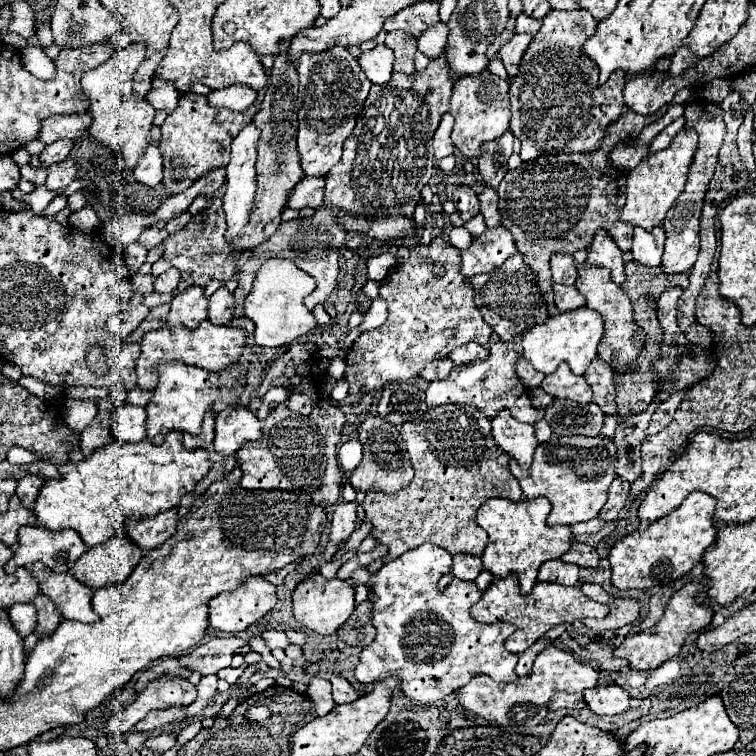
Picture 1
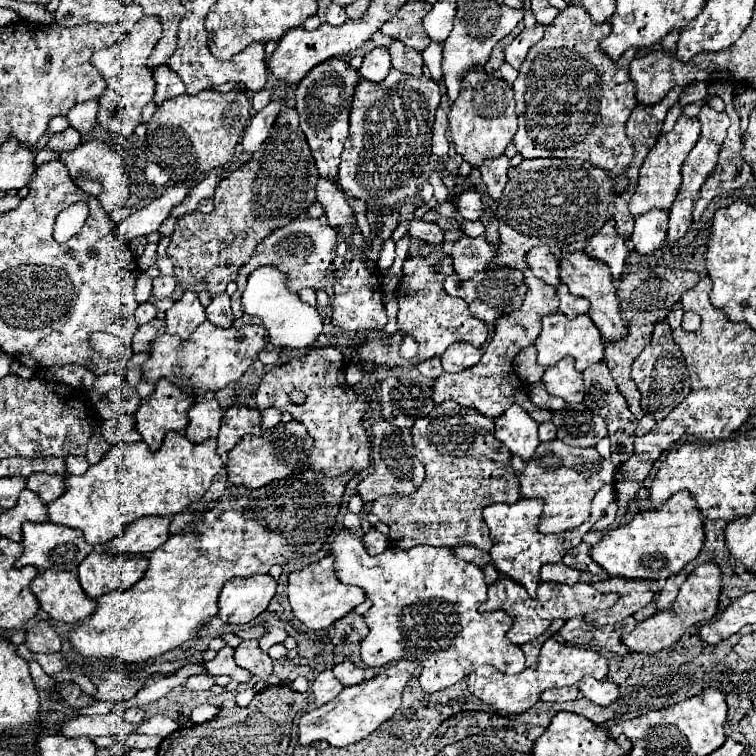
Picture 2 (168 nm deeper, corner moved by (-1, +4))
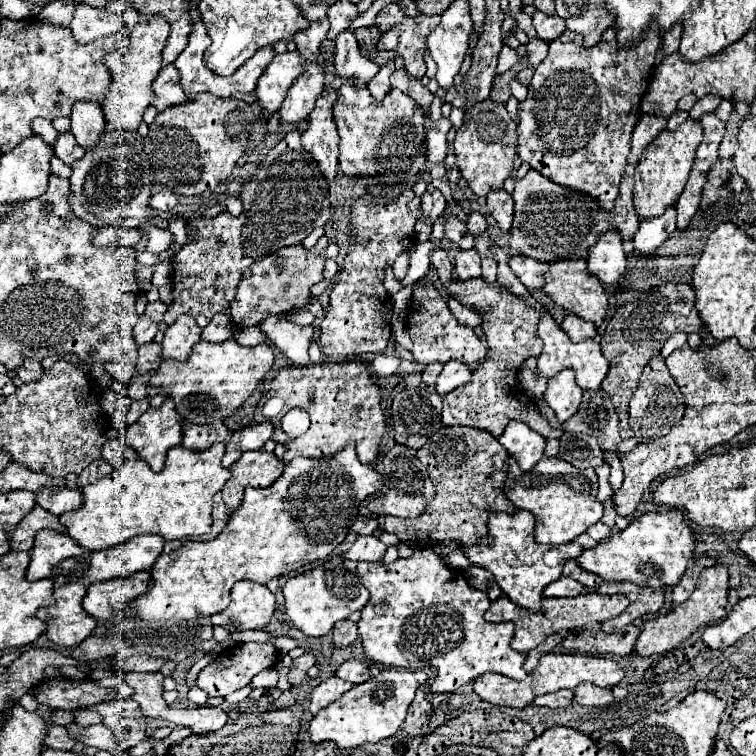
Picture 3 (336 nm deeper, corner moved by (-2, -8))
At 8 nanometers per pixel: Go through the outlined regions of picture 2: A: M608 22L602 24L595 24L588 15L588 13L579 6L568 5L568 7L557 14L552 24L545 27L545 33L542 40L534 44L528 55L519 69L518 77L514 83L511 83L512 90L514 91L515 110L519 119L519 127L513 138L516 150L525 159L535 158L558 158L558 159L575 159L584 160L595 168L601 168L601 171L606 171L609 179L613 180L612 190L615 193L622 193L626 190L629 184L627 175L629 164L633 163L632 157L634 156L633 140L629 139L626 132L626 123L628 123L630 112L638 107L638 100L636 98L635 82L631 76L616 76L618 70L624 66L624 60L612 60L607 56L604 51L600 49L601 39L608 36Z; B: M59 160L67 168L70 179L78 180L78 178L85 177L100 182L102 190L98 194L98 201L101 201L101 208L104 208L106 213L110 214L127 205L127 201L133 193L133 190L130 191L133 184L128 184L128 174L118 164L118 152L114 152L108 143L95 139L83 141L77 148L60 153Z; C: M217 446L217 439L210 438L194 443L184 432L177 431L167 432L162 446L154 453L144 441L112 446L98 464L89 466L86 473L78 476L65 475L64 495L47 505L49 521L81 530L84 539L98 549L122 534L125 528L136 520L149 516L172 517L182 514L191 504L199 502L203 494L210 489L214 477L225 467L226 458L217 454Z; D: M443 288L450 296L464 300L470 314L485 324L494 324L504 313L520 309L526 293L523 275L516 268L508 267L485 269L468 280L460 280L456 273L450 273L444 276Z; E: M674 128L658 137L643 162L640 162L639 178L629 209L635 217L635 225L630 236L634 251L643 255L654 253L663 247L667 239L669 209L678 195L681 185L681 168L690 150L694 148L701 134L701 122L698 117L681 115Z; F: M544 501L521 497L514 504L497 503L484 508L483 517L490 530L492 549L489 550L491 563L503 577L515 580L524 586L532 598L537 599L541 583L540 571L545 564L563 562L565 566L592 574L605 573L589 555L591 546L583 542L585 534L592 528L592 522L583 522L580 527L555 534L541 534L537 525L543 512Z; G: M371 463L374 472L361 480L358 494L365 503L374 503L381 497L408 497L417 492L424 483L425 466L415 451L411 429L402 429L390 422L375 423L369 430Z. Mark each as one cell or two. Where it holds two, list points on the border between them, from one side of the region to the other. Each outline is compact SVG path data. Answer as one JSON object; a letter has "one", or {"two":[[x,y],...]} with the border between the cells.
{"A":"one","B":"one","C":"one","D":"one","E":{"two":[[668,211],[663,208],[652,207],[635,217]]},"F":{"two":[[582,542],[568,551],[561,560]]},"G":"one"}

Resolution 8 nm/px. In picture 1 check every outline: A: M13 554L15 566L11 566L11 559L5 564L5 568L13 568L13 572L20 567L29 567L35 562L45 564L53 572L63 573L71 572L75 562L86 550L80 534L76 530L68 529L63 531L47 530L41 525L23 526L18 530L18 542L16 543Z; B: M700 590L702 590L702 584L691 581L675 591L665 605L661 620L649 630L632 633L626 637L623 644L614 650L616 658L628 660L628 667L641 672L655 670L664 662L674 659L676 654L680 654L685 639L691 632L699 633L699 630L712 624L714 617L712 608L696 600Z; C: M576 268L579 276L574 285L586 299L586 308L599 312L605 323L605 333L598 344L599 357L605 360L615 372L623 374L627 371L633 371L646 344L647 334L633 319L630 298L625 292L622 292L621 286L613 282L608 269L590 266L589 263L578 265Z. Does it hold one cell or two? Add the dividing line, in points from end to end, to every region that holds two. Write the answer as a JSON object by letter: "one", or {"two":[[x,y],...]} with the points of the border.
{"A":"one","B":"one","C":"one"}

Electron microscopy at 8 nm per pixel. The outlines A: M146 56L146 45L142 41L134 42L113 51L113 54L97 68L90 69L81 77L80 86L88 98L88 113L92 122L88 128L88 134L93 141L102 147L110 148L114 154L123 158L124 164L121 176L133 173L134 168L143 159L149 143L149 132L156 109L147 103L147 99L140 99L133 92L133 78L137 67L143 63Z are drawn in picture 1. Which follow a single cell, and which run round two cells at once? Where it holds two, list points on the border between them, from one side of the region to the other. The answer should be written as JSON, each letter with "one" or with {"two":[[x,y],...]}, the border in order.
{"A":"one"}

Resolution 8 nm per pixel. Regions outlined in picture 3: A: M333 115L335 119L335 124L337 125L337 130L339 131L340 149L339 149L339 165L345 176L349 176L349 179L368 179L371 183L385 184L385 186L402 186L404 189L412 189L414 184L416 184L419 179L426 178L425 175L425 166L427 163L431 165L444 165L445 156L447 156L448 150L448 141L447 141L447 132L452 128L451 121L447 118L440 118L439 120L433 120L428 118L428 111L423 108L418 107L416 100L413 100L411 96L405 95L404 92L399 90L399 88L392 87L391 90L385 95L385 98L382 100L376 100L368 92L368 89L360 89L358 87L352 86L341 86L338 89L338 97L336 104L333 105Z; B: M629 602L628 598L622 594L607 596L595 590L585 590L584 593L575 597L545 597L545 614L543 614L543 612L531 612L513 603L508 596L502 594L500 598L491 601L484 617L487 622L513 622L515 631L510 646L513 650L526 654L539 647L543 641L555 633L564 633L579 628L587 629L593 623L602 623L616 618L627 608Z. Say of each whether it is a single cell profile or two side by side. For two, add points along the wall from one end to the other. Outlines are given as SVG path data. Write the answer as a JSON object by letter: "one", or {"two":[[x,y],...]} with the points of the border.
{"A":{"two":[[427,117],[424,121],[424,142],[426,157],[429,162]]},"B":"one"}

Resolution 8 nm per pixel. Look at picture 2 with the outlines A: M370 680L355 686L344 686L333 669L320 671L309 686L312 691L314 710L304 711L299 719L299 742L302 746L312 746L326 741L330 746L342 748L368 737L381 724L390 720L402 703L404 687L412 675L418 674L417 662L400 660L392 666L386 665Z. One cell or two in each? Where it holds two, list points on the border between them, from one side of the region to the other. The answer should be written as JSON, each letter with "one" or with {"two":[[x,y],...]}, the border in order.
{"A":{"two":[[345,686],[333,698],[316,707]]}}

